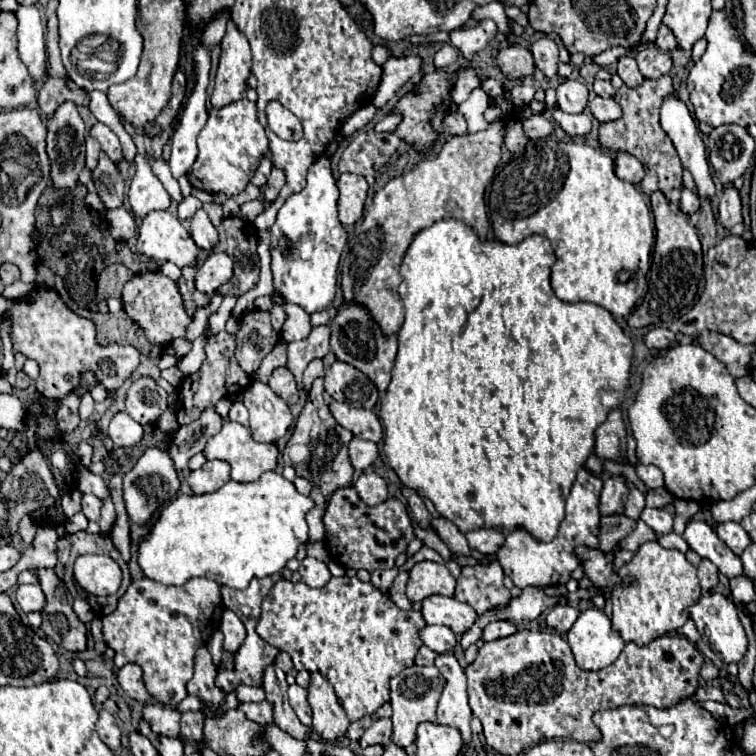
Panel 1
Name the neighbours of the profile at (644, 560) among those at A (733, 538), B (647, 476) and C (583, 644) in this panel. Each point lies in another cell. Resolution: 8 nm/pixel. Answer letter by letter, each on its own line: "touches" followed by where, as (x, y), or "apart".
A: apart
B: apart
C: touches (615, 629)

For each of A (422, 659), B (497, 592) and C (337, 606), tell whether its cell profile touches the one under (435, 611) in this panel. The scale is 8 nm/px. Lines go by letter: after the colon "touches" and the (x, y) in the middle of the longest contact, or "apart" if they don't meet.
A: apart
B: touches (467, 605)
C: touches (423, 618)

